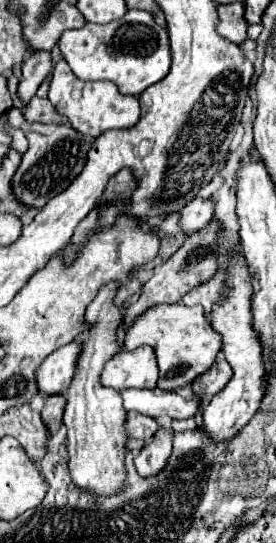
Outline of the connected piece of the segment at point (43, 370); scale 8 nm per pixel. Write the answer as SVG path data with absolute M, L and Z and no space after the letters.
M73 341L57 351L53 351L37 371L37 383L43 393L61 393L65 391L75 375L77 357L83 353L83 343Z

